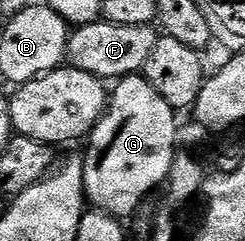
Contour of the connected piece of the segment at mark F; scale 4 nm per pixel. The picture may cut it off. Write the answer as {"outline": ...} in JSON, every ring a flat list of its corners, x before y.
{"outline":[[100,22,80,24,67,37,66,63,72,68,88,72,104,82,115,82,125,76,142,73,160,33,150,24,145,26,117,26]]}

